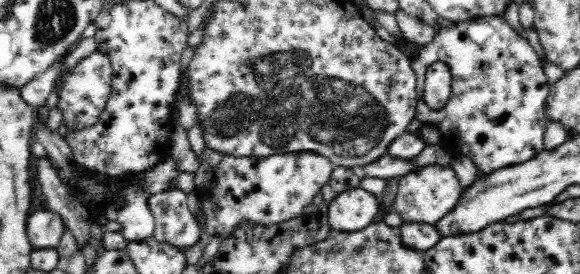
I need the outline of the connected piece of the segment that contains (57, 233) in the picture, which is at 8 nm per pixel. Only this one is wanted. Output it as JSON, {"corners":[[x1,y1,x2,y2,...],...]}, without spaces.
{"corners":[[49,208,31,212,27,221,27,234,33,249,55,248,65,234,61,215]]}

